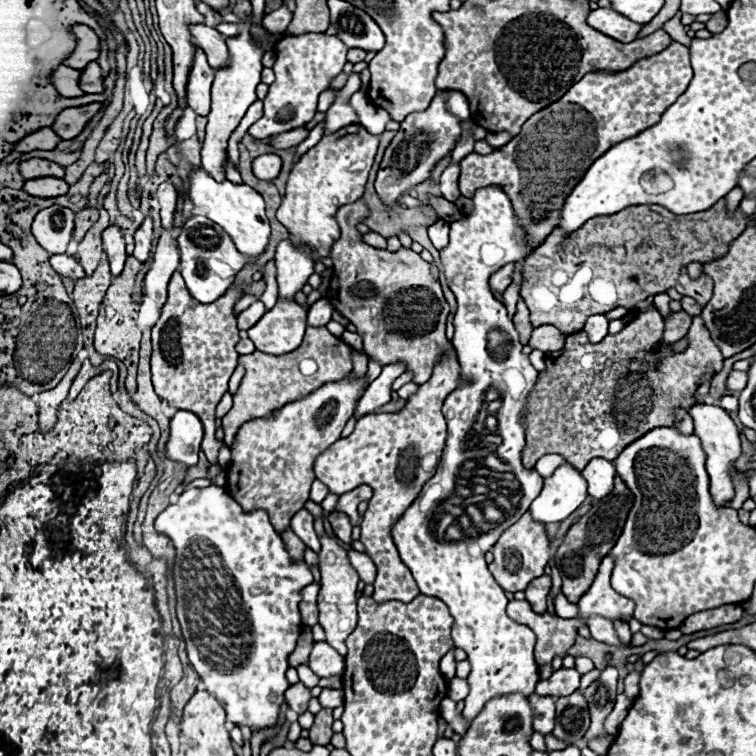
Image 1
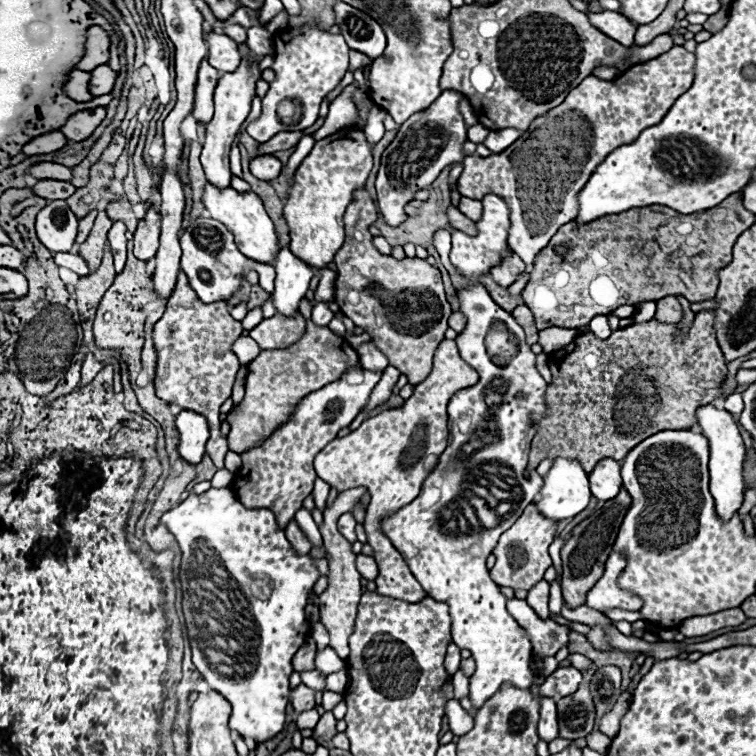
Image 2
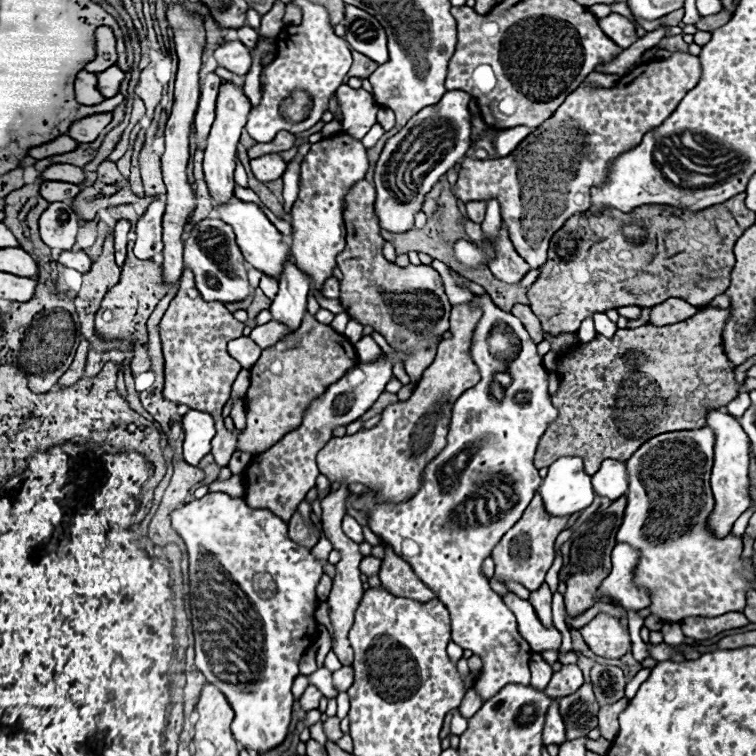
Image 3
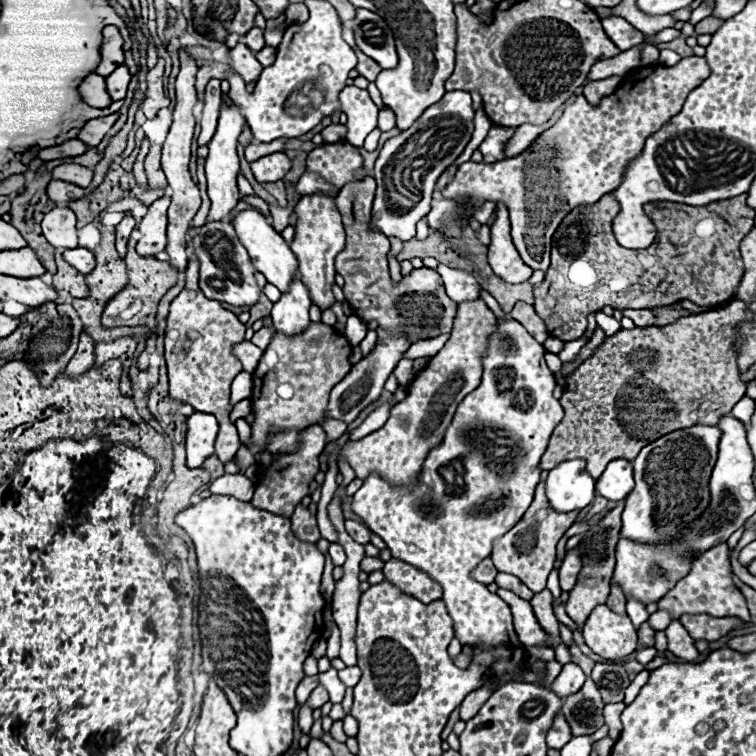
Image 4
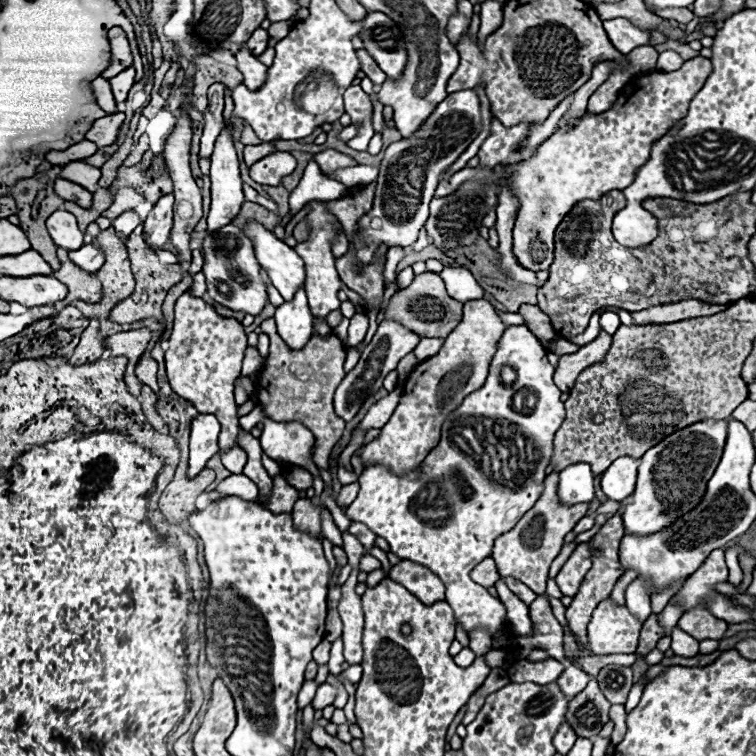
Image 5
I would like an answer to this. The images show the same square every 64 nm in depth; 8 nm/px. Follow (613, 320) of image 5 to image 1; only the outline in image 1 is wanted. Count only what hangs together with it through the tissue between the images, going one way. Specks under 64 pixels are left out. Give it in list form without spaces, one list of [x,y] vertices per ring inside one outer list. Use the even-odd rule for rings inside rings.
[[[590,316],[584,324],[584,332],[588,334],[590,342],[598,342],[602,340],[602,336],[608,336],[608,320],[606,316]]]

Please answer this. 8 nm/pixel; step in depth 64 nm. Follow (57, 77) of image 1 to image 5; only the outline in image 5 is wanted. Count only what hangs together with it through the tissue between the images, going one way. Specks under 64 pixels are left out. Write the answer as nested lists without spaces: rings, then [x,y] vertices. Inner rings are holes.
[[[96,78],[92,82],[92,88],[94,88],[94,94],[96,94],[96,102],[100,104],[100,108],[104,108],[108,114],[110,112],[118,112],[116,110],[116,100],[114,100],[114,94],[112,94],[112,88],[110,88],[110,82],[106,78]]]

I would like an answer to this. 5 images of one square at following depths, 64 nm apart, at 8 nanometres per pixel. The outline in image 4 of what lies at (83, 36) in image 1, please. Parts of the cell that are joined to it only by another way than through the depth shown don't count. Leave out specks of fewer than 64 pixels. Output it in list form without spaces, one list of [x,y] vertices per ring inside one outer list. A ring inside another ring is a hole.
[[[106,26],[104,28],[104,44],[102,44],[102,62],[96,68],[96,72],[100,76],[106,78],[114,72],[114,68],[124,64],[126,58],[124,58],[122,46],[124,46],[124,40],[122,40],[118,28],[116,26]]]

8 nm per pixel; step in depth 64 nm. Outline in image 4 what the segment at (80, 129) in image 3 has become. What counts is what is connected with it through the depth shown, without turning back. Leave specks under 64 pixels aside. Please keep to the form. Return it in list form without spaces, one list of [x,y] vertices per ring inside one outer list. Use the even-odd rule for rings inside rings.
[[[110,114],[110,116],[102,116],[102,118],[94,118],[88,120],[84,124],[84,128],[78,134],[78,140],[86,142],[88,146],[98,146],[110,132],[110,128],[114,126],[114,122],[120,118],[120,114]]]

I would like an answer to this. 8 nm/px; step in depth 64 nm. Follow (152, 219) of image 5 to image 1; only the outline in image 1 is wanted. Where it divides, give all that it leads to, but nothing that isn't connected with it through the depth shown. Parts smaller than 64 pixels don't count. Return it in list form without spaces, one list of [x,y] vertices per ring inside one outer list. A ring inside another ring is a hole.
[[[146,216],[146,220],[140,224],[140,228],[134,234],[134,240],[136,240],[134,258],[146,262],[154,250],[154,222],[150,216]]]

